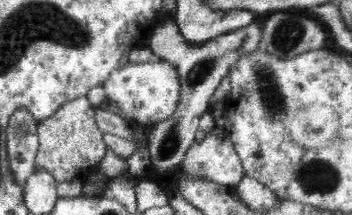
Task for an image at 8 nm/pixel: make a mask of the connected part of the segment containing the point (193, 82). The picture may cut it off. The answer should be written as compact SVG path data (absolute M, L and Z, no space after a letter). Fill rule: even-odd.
M261 17L244 27L236 28L204 43L188 42L180 32L174 19L168 20L151 30L149 46L153 53L162 59L176 65L181 81L180 103L176 111L160 121L147 139L150 152L151 172L158 174L177 173L187 155L188 149L194 143L196 131L199 129L200 116L211 111L212 99L217 88L231 75L232 67L236 66L244 53L259 50L260 35L263 34L264 24Z

